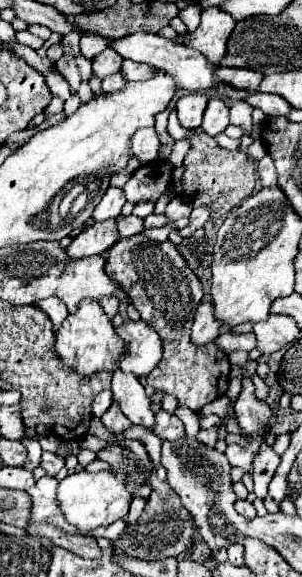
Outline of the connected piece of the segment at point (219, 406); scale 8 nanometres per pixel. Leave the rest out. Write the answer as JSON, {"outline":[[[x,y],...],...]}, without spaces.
{"outline":[[[219,396],[219,398],[213,400],[211,404],[207,404],[199,415],[215,414],[215,416],[219,416],[219,418],[225,418],[225,416],[227,416],[227,408],[229,408],[229,396]]]}

